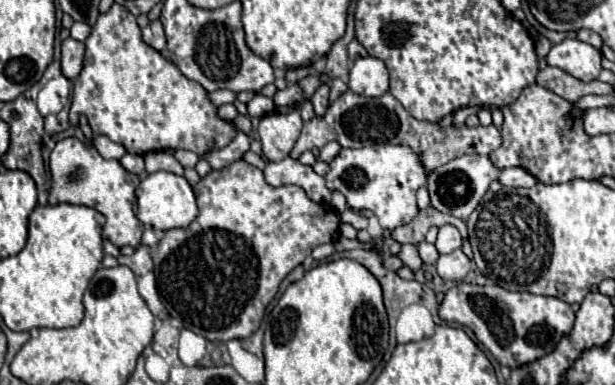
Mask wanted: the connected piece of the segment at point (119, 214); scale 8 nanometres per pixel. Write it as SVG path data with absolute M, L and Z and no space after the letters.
M65 137L57 141L55 149L49 155L49 171L51 171L51 185L47 191L49 205L71 203L97 209L101 215L105 215L103 239L109 239L117 247L123 245L137 247L141 243L143 223L139 223L139 219L133 213L135 189L139 185L139 177L135 173L129 173L115 159L109 161L103 159L91 141L83 143L75 137Z

